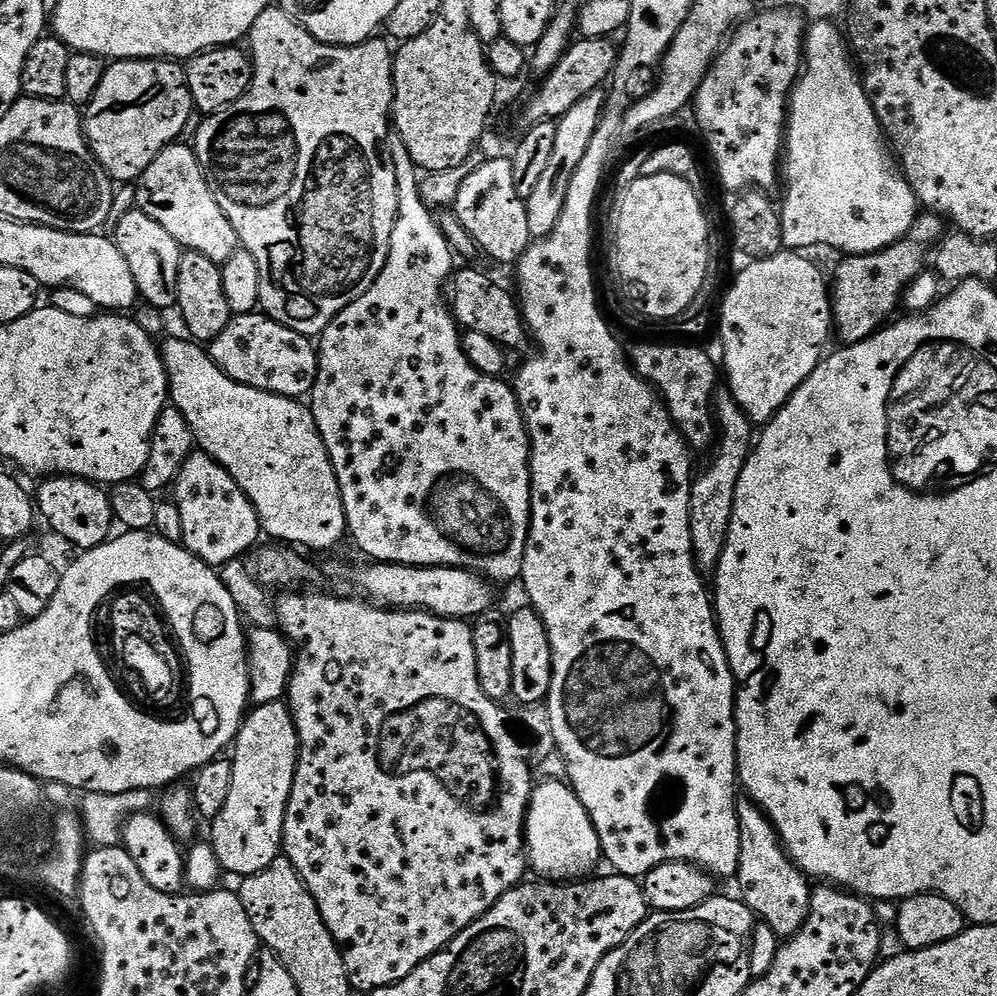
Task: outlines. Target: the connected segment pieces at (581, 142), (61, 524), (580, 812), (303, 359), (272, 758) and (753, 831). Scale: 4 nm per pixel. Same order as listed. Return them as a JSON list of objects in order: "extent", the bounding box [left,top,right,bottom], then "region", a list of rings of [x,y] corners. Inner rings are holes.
[{"extent":[526,90,606,238],"region":[[[597,90],[586,94],[580,102],[574,102],[566,114],[555,121],[554,150],[550,153],[550,162],[546,162],[546,170],[542,170],[542,179],[534,185],[534,194],[526,197],[528,213],[526,222],[530,222],[530,234],[534,238],[545,236],[558,222],[558,214],[562,214],[562,206],[566,204],[566,190],[570,186],[570,178],[588,149],[590,138],[600,124],[606,96]]]},{"extent":[34,476,114,550],"region":[[[53,476],[41,484],[44,485],[34,492],[39,515],[41,512],[45,522],[66,543],[73,544],[76,550],[87,550],[105,544],[113,535],[114,517],[109,493],[101,485],[93,484],[91,480],[80,480],[77,476]]]},{"extent":[524,780,602,882],"region":[[[546,780],[537,783],[532,789],[532,797],[528,803],[528,817],[524,820],[524,839],[526,841],[526,864],[537,872],[537,877],[548,882],[579,882],[591,877],[596,863],[601,863],[602,853],[600,839],[594,830],[594,822],[590,814],[586,814],[586,806],[576,796],[564,780]]]},{"extent":[206,311,320,400],"region":[[[259,311],[233,316],[226,330],[210,341],[206,351],[215,364],[238,383],[291,400],[300,400],[311,393],[320,368],[317,345],[309,337],[282,326]]]},{"extent":[210,700,300,878],"region":[[[275,700],[269,704],[255,705],[245,715],[231,752],[234,782],[230,782],[230,794],[226,797],[226,806],[222,806],[222,814],[218,814],[216,819],[211,821],[210,843],[225,873],[233,872],[236,878],[257,876],[262,870],[266,870],[266,866],[270,866],[270,862],[274,862],[276,857],[281,855],[284,843],[284,819],[288,809],[288,799],[294,786],[296,763],[300,757],[298,734],[292,710],[287,703]]]},{"extent":[734,798,812,938],"region":[[[747,798],[737,799],[736,813],[740,831],[740,853],[734,883],[740,887],[739,899],[744,901],[753,917],[768,924],[776,936],[790,938],[808,917],[812,901],[809,877],[789,858],[788,852],[780,842],[779,834],[776,833],[776,827],[759,804]]]}]

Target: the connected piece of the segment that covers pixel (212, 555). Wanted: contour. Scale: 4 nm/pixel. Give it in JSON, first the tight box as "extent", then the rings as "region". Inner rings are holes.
{"extent":[174,451,262,566],"region":[[[193,451],[180,468],[175,492],[174,503],[178,506],[178,514],[182,514],[183,547],[199,560],[213,566],[223,566],[231,560],[241,559],[257,547],[256,539],[262,536],[258,514],[238,482],[230,478],[217,460],[211,460],[205,452]]]}

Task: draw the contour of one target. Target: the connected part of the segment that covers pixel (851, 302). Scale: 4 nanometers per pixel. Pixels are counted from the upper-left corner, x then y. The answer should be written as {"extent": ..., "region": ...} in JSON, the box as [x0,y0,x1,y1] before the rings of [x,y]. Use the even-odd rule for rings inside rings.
{"extent":[830,214,946,346],"region":[[[920,214],[917,215],[916,221],[913,222],[912,228],[909,230],[908,234],[904,239],[898,240],[894,242],[892,245],[890,245],[888,248],[880,249],[877,252],[874,253],[862,253],[860,255],[845,255],[843,257],[841,264],[837,266],[836,268],[836,277],[831,277],[830,280],[830,295],[832,297],[832,323],[834,325],[834,332],[835,335],[838,337],[840,335],[840,344],[847,346],[849,344],[857,344],[858,342],[862,342],[866,338],[870,338],[875,334],[875,332],[880,331],[881,327],[884,325],[887,325],[889,323],[890,317],[888,315],[891,314],[892,311],[895,310],[897,307],[898,309],[901,307],[902,304],[902,297],[908,287],[909,284],[912,284],[914,282],[914,278],[916,276],[919,276],[921,272],[925,271],[926,264],[924,264],[924,259],[929,259],[930,256],[930,250],[928,254],[928,248],[927,244],[935,245],[937,241],[941,239],[945,235],[946,230],[946,224],[941,217],[935,215],[935,214]]]}

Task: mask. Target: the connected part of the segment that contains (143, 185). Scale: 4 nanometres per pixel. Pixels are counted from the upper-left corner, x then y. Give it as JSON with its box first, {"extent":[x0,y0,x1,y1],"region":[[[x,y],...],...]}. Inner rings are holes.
{"extent":[134,142,240,265],"region":[[[184,142],[168,144],[156,155],[154,162],[146,166],[146,170],[134,184],[134,204],[139,211],[150,214],[150,218],[154,218],[154,222],[158,222],[158,226],[162,226],[162,230],[166,230],[166,234],[170,234],[170,238],[174,238],[174,242],[178,242],[181,249],[206,254],[210,262],[222,265],[226,258],[230,258],[230,254],[234,254],[240,247],[240,239],[234,226],[230,226],[230,218],[226,218],[222,206],[218,206],[206,182],[195,147],[188,145],[187,148]]]}

